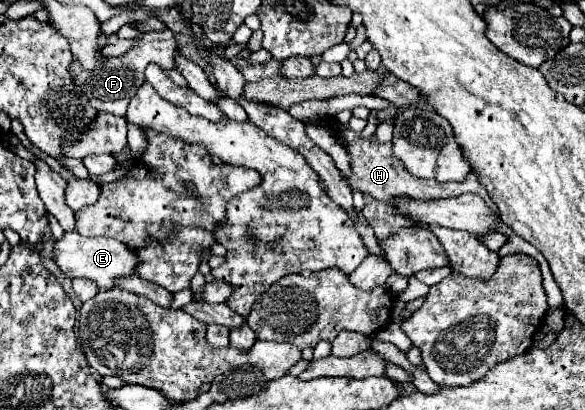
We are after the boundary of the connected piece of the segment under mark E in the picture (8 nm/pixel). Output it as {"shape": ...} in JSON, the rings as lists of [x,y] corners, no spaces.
{"shape":[[[65,232],[63,238],[53,242],[53,262],[69,278],[89,278],[101,290],[113,288],[115,280],[121,276],[135,274],[135,254],[123,242],[115,238],[85,238],[77,232]]]}

